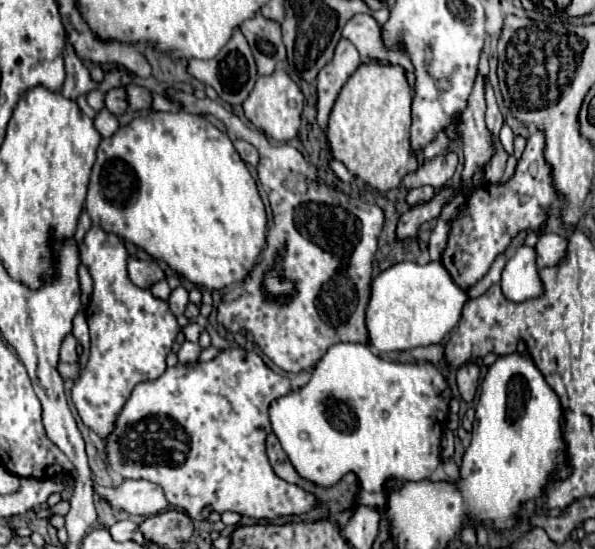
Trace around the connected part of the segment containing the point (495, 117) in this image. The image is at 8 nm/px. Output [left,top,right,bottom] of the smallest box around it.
[485,84,503,136]

